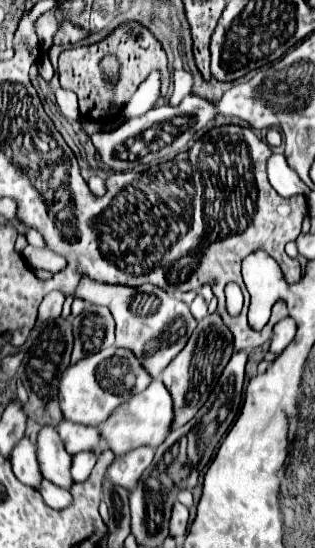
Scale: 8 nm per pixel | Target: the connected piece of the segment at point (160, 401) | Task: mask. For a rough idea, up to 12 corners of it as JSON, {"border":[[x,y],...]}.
{"border":[[161,379],[101,425],[115,455],[159,447],[171,431],[171,395]]}

